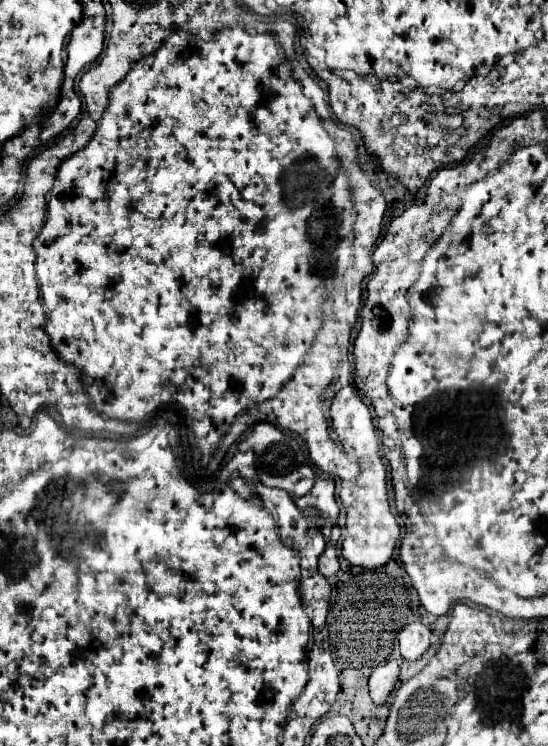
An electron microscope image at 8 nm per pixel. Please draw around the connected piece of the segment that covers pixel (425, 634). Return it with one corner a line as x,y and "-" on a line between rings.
413,621
409,623
401,633
399,633
399,647
401,647
401,655
407,661
415,661
419,659
431,645
431,631
419,623

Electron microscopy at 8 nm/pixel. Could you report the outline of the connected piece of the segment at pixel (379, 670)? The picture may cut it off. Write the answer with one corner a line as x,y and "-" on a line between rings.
395,659
373,669
373,673
369,677
369,693
377,705
387,701
387,695
391,693
393,685
397,683
397,677
399,677
399,661
395,661

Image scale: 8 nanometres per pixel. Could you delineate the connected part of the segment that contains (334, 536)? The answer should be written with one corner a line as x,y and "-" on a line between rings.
333,527
333,533
331,533
331,539
327,543
327,549
325,553
319,557
319,571
321,575
325,577
331,577
339,571
339,559
337,559
337,541
339,541
339,527

